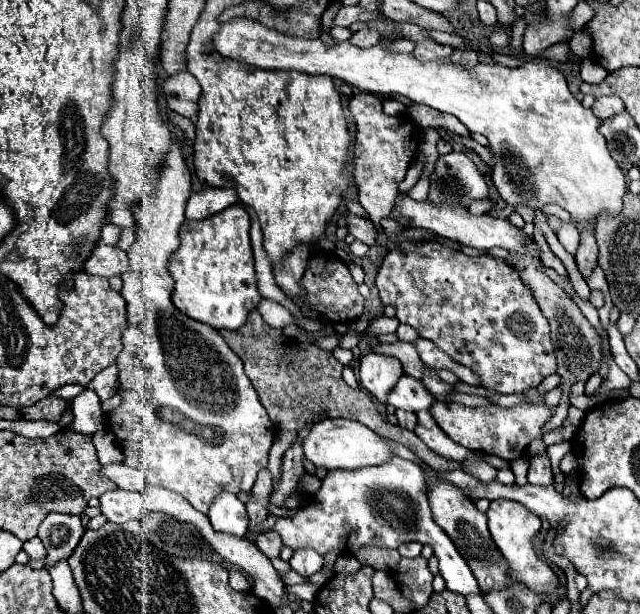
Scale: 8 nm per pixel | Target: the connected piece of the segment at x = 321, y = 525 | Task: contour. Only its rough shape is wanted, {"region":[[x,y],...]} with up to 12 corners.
{"region":[[421,466],[329,470],[273,526],[291,550],[429,544],[457,594],[481,592],[435,524]]}

